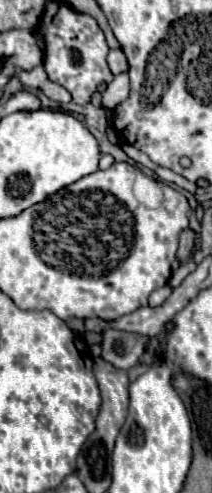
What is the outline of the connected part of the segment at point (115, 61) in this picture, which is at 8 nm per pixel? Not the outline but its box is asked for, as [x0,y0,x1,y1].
[107,51,129,75]

